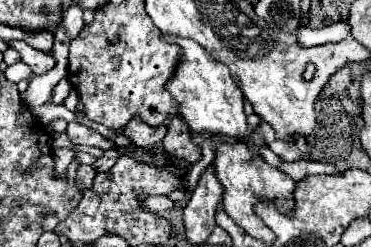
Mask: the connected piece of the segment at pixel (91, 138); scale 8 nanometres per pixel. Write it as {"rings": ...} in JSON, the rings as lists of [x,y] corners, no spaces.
{"rings":[[[69,123],[67,127],[67,135],[69,139],[75,143],[75,145],[91,145],[91,147],[99,147],[103,151],[107,149],[113,149],[115,143],[107,137],[103,137],[101,133],[85,127],[85,125],[79,125],[79,123]]]}

